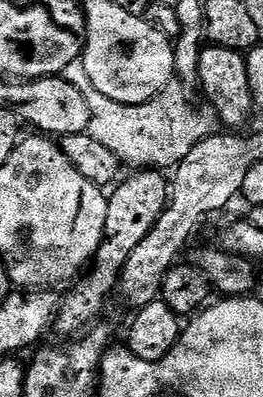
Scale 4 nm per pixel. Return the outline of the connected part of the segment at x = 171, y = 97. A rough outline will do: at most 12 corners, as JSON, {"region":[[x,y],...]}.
{"region":[[80,59],[60,76],[88,102],[88,132],[123,166],[170,171],[215,136],[182,89],[131,107],[96,91]]}

